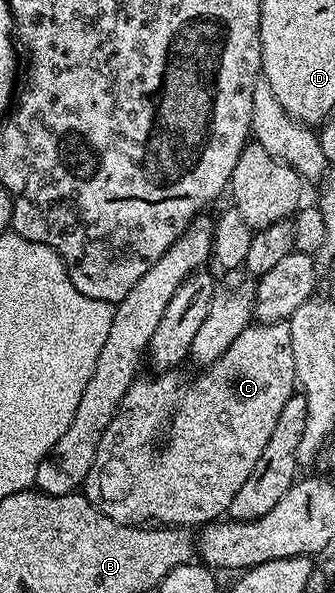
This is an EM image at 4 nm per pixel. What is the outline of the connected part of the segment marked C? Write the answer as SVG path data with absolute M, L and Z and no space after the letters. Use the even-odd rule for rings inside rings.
M279 324L248 325L234 342L193 384L180 389L180 372L169 370L159 378L155 375L133 380L126 398L118 406L102 442L98 442L98 454L94 454L94 466L88 471L86 495L89 502L102 514L114 518L119 524L144 526L155 522L160 526L203 526L223 517L234 499L234 494L245 484L254 470L274 425L282 415L282 406L297 391L294 370L294 346L290 342L290 326ZM172 415L168 424L168 441L156 460L156 439L160 427Z

